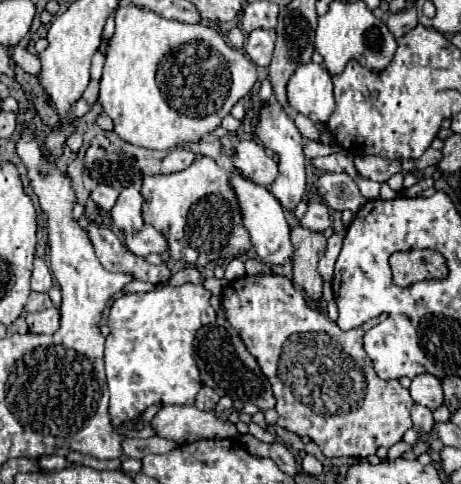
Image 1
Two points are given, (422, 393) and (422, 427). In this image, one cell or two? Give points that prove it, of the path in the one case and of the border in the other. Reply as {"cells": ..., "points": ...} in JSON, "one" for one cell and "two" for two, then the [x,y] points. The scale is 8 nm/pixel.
{"cells":"two","points":[[414,402],[433,410]]}

